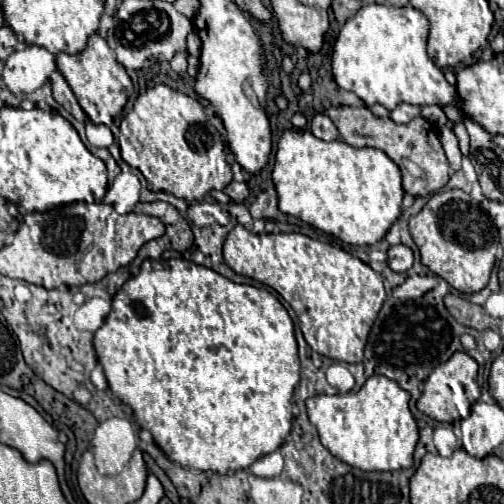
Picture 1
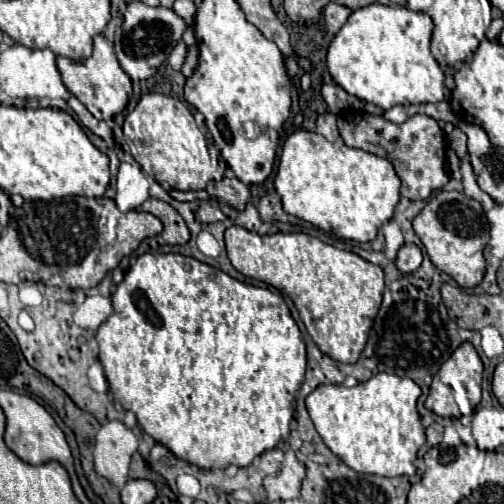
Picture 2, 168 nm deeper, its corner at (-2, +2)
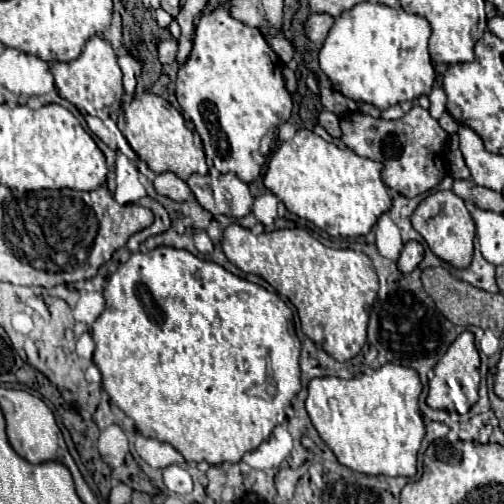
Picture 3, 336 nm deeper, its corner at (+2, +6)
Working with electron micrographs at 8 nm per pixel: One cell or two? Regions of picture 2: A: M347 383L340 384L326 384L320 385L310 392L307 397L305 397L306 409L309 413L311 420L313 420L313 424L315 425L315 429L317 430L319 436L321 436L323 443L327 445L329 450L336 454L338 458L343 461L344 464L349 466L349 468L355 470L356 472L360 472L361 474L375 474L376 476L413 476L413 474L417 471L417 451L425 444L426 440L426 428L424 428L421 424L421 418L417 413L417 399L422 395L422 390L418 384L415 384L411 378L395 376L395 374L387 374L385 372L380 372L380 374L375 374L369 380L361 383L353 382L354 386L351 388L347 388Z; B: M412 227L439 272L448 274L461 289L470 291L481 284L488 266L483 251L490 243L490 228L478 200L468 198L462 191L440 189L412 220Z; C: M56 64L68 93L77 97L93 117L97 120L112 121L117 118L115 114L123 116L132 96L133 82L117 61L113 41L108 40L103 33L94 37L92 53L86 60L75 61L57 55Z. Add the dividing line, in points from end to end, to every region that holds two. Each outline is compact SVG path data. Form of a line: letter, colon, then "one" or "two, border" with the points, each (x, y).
A: one
B: one
C: one

